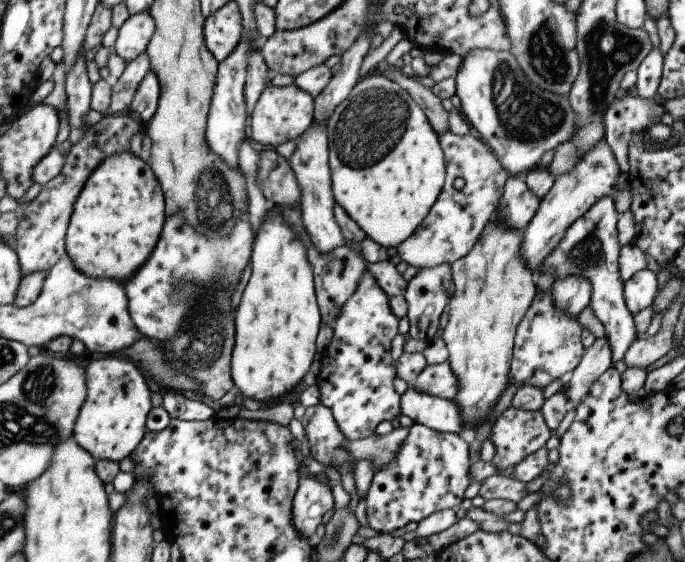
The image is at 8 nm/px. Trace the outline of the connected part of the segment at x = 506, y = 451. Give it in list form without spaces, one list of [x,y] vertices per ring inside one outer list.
[[[509,407],[505,412],[500,414],[490,430],[489,440],[496,446],[496,456],[491,461],[496,468],[500,469],[499,475],[512,476],[514,466],[522,462],[526,456],[534,454],[545,447],[546,442],[551,437],[551,431],[548,429],[541,410],[524,411]]]

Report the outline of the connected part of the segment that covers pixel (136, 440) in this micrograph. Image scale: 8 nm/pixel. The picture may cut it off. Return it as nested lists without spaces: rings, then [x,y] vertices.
[[[108,355],[87,365],[86,388],[86,400],[80,408],[73,438],[95,460],[119,464],[124,458],[130,457],[148,431],[146,419],[153,408],[152,391],[138,368],[117,355]]]

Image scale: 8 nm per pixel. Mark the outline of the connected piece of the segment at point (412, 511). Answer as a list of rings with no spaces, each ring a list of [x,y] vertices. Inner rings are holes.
[[[414,423],[404,444],[400,446],[394,460],[374,474],[366,496],[366,515],[369,527],[378,533],[392,533],[411,522],[421,520],[444,509],[457,510],[464,499],[464,493],[472,482],[469,445],[458,434],[431,430],[428,426]]]

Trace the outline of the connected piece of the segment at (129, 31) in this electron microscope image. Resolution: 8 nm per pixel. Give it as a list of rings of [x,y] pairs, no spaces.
[[[148,12],[134,14],[120,28],[118,39],[112,49],[125,60],[126,64],[130,64],[134,58],[146,52],[154,32],[155,23]]]

